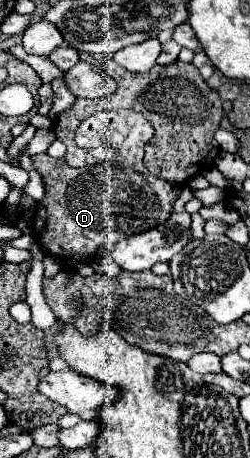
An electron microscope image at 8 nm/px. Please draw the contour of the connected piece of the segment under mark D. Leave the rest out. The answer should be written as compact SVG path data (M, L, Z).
M127 109L101 111L79 125L75 141L81 147L109 145L115 149L111 163L71 169L71 175L67 175L69 165L63 159L53 159L47 153L33 155L33 167L45 185L45 195L33 219L33 235L39 239L41 249L59 257L57 261L97 257L99 247L113 247L119 239L149 231L169 219L181 185L155 183L155 175L145 173L144 146L153 135L153 127L141 113Z

